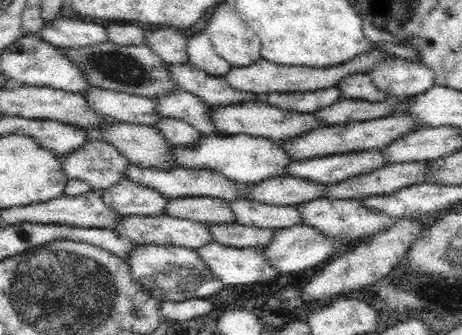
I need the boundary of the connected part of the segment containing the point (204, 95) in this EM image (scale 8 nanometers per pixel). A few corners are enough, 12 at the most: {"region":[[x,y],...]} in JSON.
{"region":[[189,61],[169,64],[179,91],[207,106],[265,100],[265,94],[232,89],[222,76],[197,70]]}

